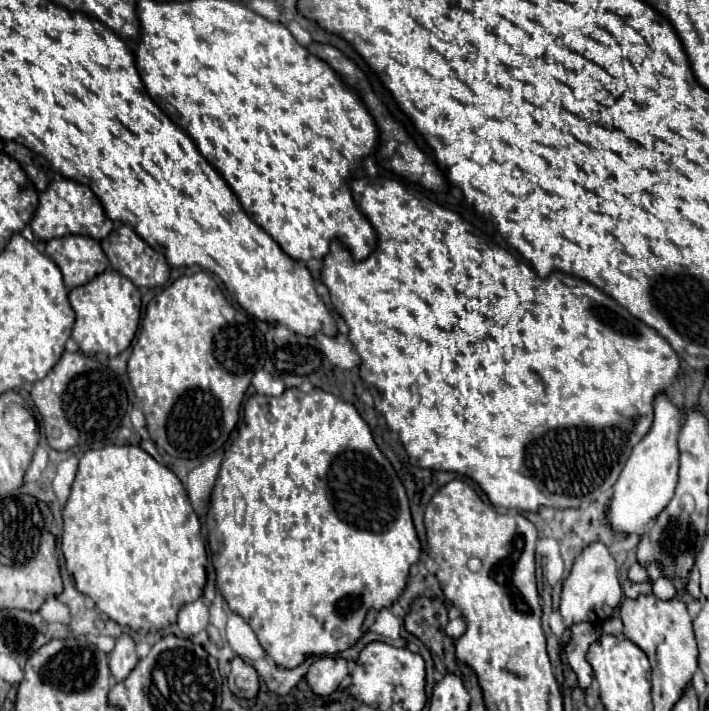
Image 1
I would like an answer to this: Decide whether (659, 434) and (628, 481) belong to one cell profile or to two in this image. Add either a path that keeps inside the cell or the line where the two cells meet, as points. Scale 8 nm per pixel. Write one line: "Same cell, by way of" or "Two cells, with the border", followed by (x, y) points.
Same cell, by way of (642, 468)

